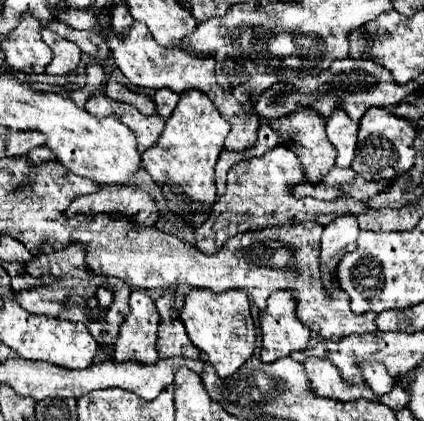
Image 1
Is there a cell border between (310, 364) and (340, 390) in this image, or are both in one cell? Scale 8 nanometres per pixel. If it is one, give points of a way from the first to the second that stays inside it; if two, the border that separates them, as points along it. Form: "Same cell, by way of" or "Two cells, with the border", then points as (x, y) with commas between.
Same cell, by way of (339, 389)

